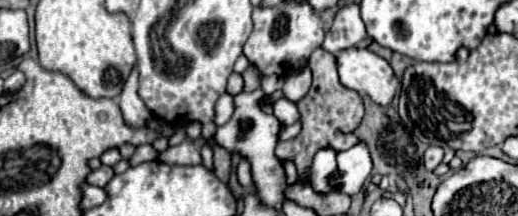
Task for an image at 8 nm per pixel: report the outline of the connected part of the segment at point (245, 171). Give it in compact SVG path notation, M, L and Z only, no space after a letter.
M241 159L241 161L239 161L239 165L237 165L237 177L239 177L239 183L241 183L245 189L254 185L251 175L251 163L249 163L249 159Z

